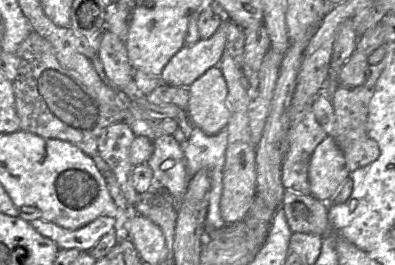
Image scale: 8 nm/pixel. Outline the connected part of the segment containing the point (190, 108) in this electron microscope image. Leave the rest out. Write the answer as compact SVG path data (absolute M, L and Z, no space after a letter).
M218 65L209 68L189 86L187 112L194 127L214 135L227 127L230 110L228 87Z

